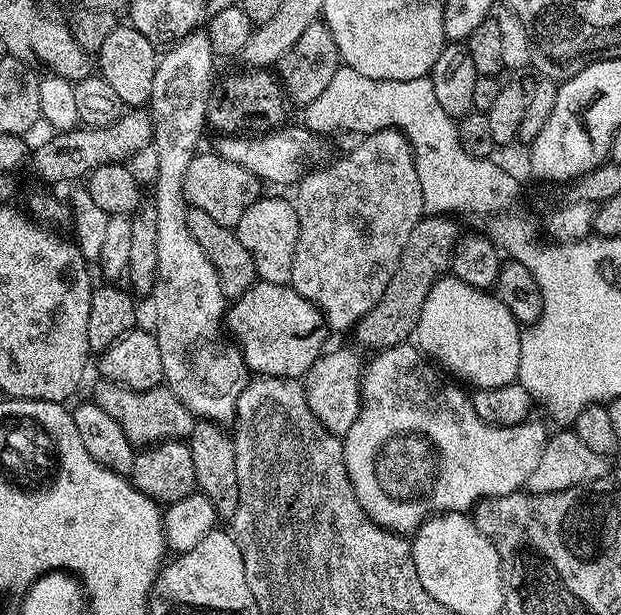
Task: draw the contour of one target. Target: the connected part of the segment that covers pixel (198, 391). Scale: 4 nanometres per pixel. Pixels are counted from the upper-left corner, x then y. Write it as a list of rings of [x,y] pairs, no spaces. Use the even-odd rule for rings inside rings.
[[[199,29],[178,39],[166,51],[168,52],[164,52],[157,60],[154,80],[151,83],[151,97],[147,104],[153,125],[151,151],[155,153],[157,167],[157,172],[153,175],[151,199],[151,205],[155,209],[155,246],[159,257],[157,279],[153,283],[151,296],[153,319],[157,322],[155,334],[159,341],[159,357],[163,357],[164,386],[168,387],[171,393],[175,393],[175,397],[179,397],[179,401],[183,401],[183,405],[187,405],[187,409],[198,420],[209,419],[212,423],[225,425],[236,416],[239,393],[247,382],[247,368],[240,349],[227,338],[223,330],[227,300],[219,289],[219,277],[215,273],[215,267],[211,265],[211,261],[207,261],[207,255],[203,253],[203,249],[199,249],[199,241],[195,241],[195,237],[191,237],[191,231],[187,229],[187,204],[183,193],[185,178],[195,161],[193,153],[207,125],[208,105],[213,92],[211,77],[215,56],[208,34]]]

